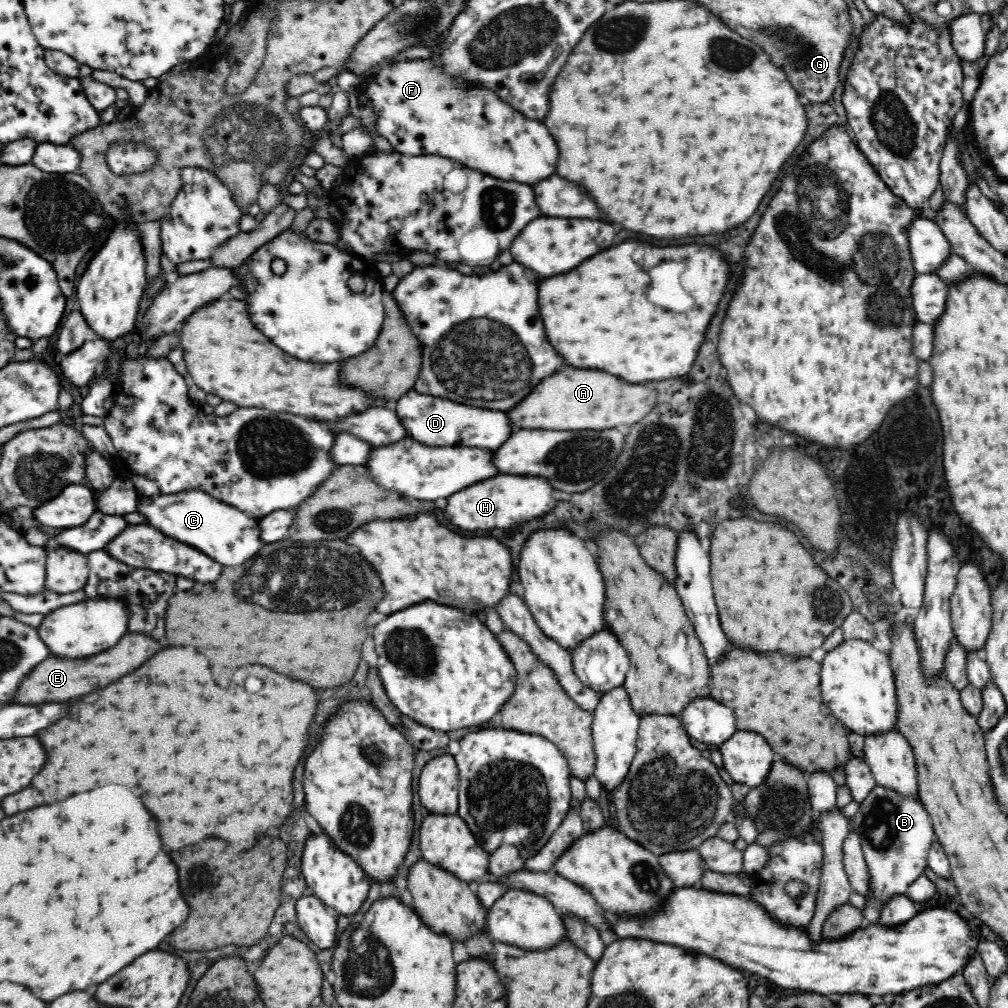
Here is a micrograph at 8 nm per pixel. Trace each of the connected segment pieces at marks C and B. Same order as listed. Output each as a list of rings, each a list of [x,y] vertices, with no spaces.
[[[200,487],[171,495],[140,496],[138,511],[148,518],[148,524],[166,536],[198,549],[224,566],[240,566],[248,562],[265,545],[259,519],[214,498]]]
[[[876,786],[859,806],[858,815],[850,823],[850,830],[860,837],[869,870],[869,889],[861,911],[867,926],[874,926],[879,924],[884,906],[894,896],[905,894],[908,886],[926,870],[927,854],[936,840],[934,827],[918,798],[908,800]]]

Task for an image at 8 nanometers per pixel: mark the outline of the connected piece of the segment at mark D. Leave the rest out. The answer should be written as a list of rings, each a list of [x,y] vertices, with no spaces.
[[[418,392],[404,394],[398,400],[396,412],[400,416],[402,425],[410,432],[410,436],[430,446],[478,446],[478,448],[498,450],[512,436],[512,426],[514,426],[506,412],[454,404]]]

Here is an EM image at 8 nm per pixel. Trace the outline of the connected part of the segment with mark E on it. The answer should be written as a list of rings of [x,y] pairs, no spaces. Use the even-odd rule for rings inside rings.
[[[128,631],[112,648],[106,652],[100,652],[96,656],[88,658],[66,658],[66,656],[52,656],[46,658],[38,664],[34,671],[30,672],[31,676],[22,684],[18,702],[22,704],[42,704],[50,700],[68,700],[78,694],[88,694],[96,688],[104,688],[106,684],[112,684],[114,680],[134,672],[140,668],[146,660],[154,658],[160,650],[164,650],[166,644],[162,644],[156,637],[150,633],[142,631]]]

